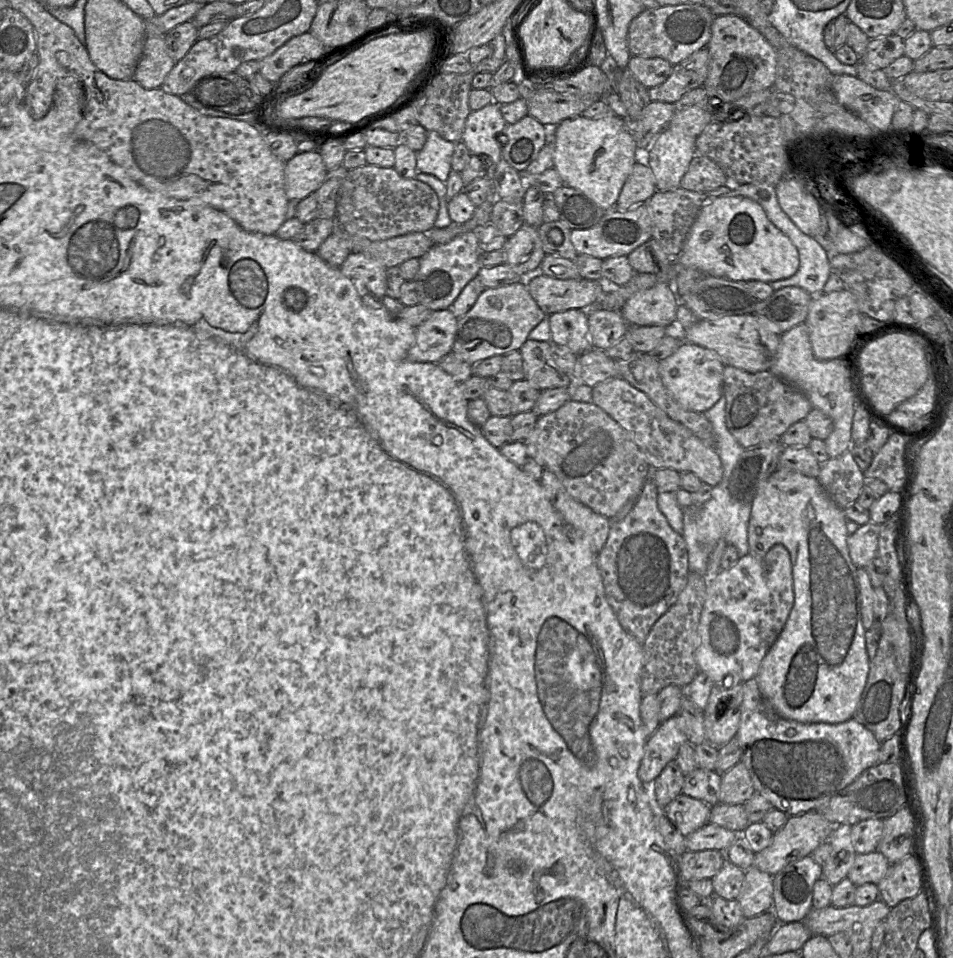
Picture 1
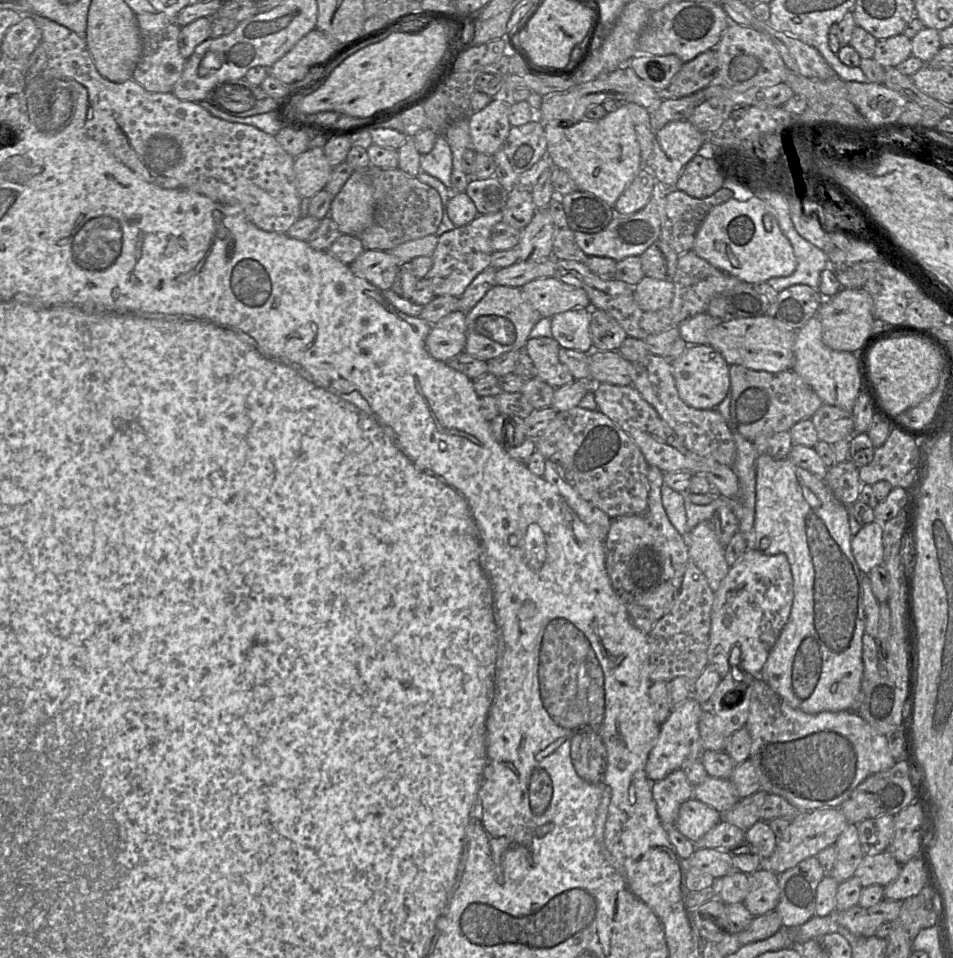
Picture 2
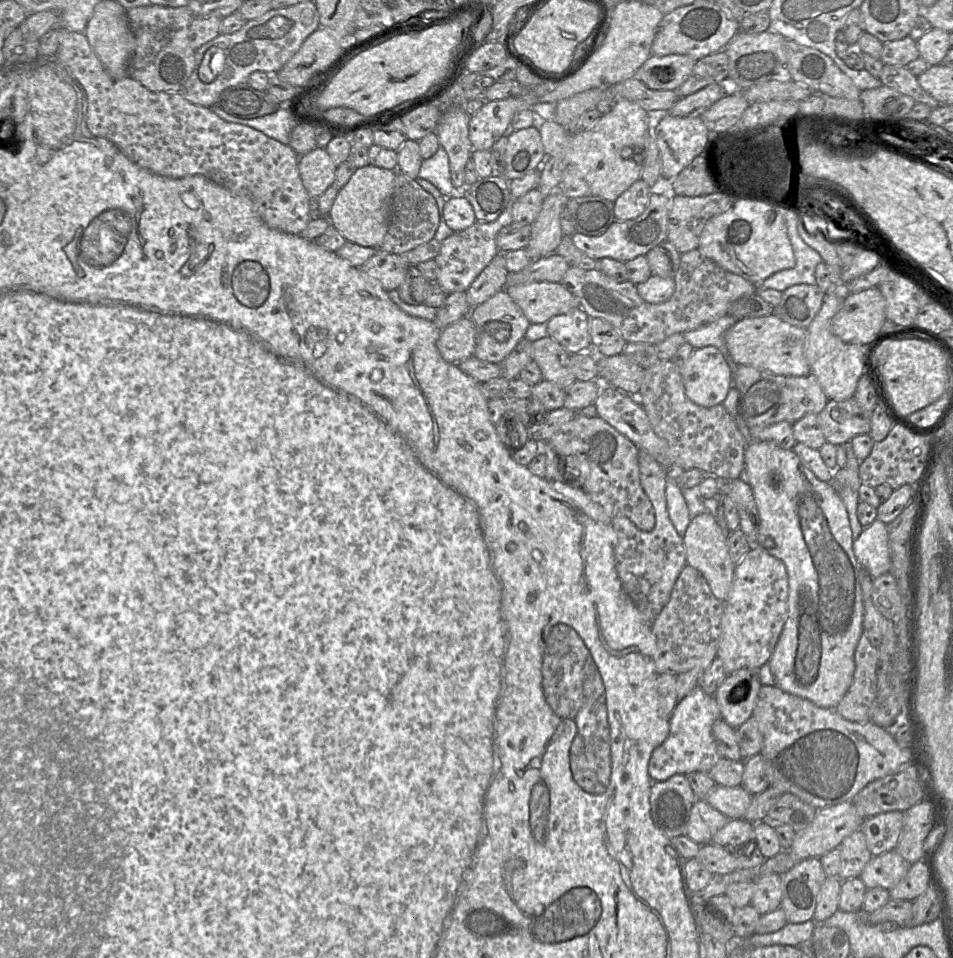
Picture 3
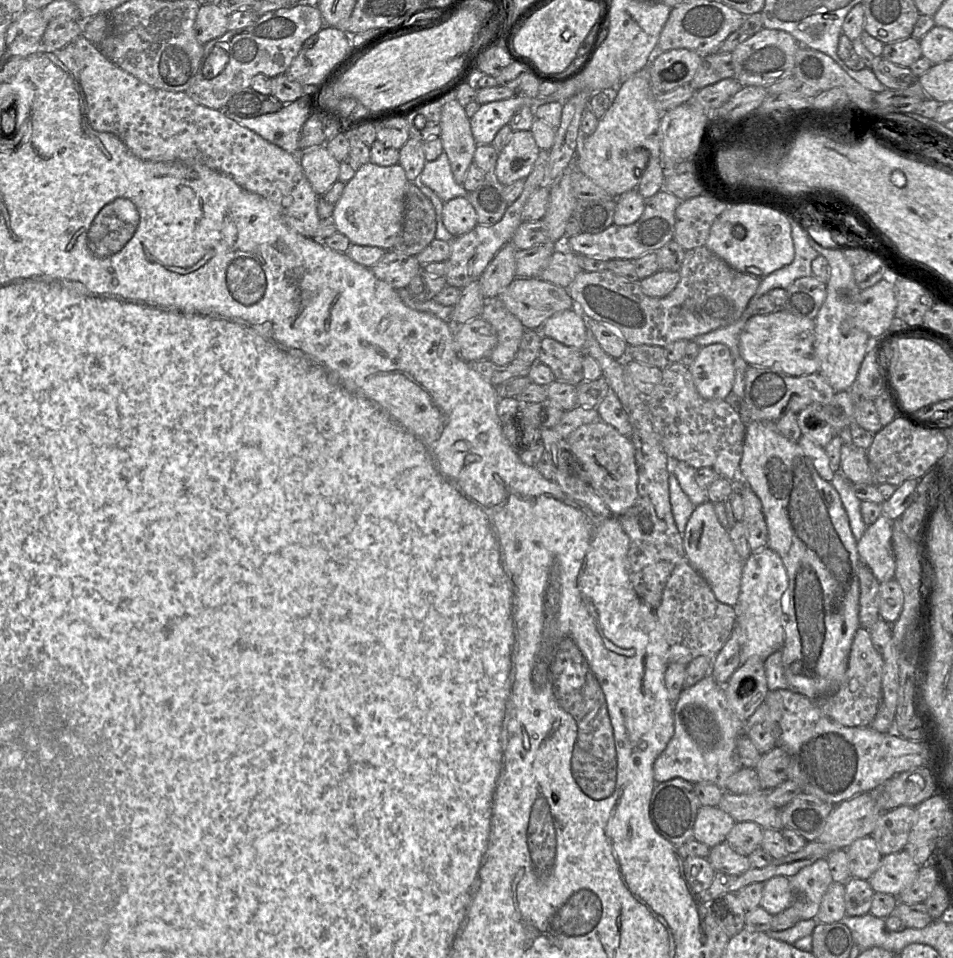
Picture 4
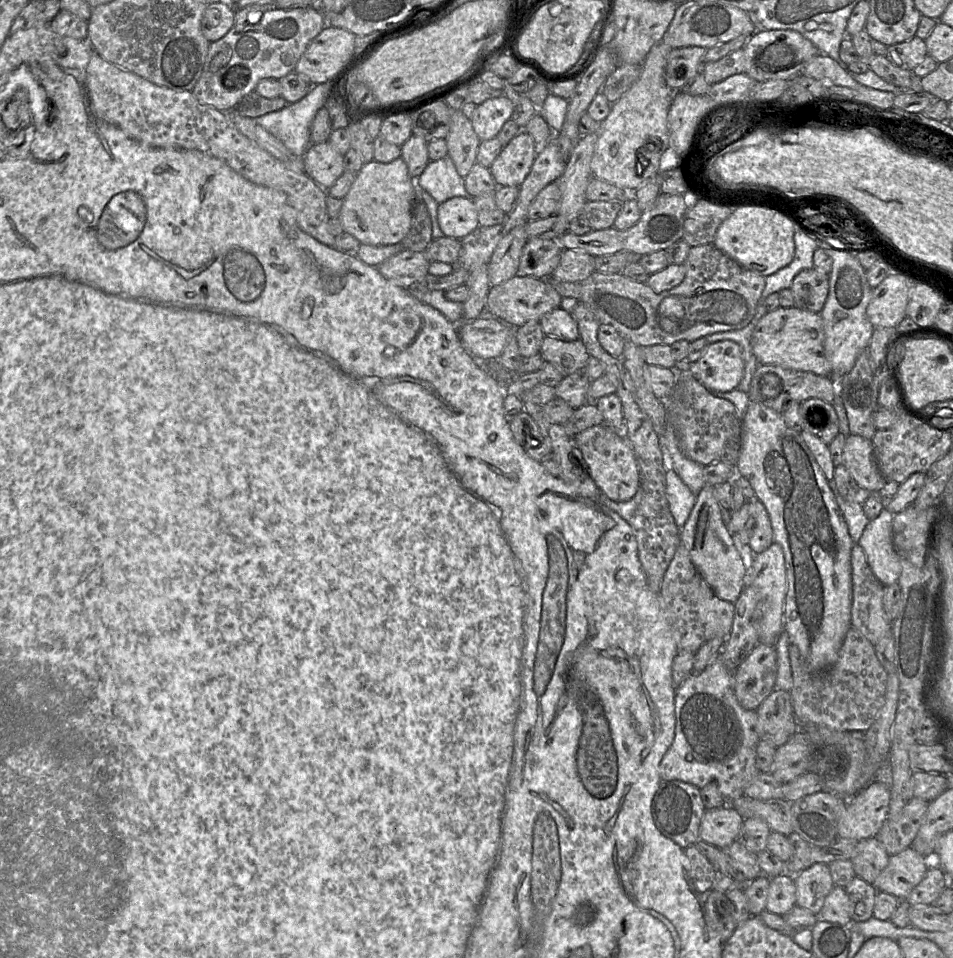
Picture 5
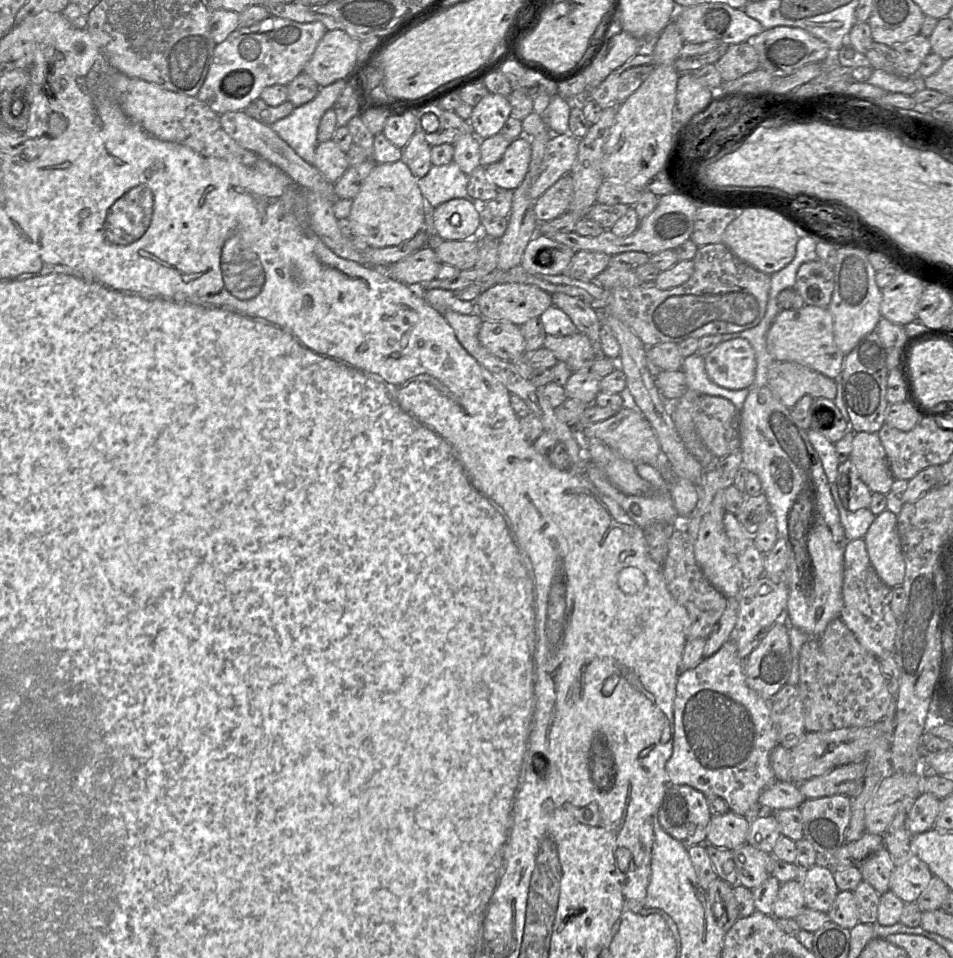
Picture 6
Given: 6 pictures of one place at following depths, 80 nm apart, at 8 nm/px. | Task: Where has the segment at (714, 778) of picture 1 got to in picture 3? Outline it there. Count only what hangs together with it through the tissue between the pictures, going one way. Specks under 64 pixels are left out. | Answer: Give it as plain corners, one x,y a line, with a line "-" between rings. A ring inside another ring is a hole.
716,785
705,798
713,808
729,819
743,819
753,795
743,787
724,787

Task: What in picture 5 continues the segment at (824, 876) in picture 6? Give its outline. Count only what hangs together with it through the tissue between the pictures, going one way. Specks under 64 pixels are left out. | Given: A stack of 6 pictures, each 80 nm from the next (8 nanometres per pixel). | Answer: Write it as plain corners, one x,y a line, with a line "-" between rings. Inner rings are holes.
815,863
794,877
796,905
818,915
834,882
828,864

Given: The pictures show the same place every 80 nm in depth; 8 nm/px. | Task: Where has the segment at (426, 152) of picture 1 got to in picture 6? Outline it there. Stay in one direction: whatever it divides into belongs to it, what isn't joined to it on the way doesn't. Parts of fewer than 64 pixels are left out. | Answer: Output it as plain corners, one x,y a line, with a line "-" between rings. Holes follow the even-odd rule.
454,162
432,165
428,173
417,180
425,202
432,207
454,198
464,198
477,202
468,194
469,175

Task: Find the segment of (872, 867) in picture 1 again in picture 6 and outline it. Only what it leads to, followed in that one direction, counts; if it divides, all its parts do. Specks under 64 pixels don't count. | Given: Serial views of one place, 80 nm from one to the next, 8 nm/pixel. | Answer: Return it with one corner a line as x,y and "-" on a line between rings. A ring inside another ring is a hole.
915,853
903,863
896,863
890,879
889,891
904,903
914,903
928,886
933,874

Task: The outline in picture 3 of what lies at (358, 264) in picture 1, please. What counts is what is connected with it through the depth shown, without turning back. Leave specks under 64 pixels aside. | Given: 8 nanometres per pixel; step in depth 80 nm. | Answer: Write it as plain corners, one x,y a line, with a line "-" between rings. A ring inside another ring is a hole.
377,249
360,268
377,279
386,291
390,291
401,285
409,265
414,264
408,264
399,254

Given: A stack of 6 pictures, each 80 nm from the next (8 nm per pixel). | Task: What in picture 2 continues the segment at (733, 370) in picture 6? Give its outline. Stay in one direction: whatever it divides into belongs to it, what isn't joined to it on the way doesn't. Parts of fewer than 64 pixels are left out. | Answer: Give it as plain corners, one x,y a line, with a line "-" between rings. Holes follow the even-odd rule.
689,345
680,358
672,362
673,375
681,400
696,409
716,409
730,391
730,365
710,345

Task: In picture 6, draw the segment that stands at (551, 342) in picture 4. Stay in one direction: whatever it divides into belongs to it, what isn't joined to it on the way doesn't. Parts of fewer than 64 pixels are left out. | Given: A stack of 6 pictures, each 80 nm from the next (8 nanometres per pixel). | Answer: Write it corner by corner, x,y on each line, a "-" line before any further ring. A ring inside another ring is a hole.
579,331
569,336
545,336
543,346
550,350
558,362
563,362
574,373
590,371
597,355
584,334

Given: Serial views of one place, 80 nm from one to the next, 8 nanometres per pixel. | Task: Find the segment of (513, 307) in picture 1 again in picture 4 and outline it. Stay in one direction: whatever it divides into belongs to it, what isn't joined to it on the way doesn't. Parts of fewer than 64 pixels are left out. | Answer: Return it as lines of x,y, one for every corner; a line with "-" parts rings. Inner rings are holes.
497,299
487,300
479,317
490,323
497,333
497,344
488,359
497,365
509,365
516,358
526,328

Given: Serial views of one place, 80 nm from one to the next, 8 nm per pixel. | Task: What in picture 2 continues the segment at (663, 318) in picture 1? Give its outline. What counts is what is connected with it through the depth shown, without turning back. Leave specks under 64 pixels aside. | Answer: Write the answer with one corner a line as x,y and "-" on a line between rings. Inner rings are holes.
644,276
634,286
634,300
643,311
657,311
671,304
674,285
670,280

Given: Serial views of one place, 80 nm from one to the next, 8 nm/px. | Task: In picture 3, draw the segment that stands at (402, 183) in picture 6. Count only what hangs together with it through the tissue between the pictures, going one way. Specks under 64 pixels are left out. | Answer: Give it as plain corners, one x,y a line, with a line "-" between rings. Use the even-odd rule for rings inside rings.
372,164
357,168
348,182
339,190
328,220
346,239
365,247
380,248
386,235
390,217
390,202
396,170

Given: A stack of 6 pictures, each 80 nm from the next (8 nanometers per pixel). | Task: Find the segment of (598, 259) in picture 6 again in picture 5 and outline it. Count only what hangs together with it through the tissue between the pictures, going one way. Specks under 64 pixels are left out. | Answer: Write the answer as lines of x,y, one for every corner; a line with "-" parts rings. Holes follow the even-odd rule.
563,249
558,266
551,274
565,282
581,282
595,272
595,257
583,250

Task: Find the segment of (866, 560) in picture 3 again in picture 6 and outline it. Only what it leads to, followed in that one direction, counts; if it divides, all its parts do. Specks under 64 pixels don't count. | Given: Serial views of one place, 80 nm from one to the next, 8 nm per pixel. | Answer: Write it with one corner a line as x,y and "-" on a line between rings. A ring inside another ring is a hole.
885,509
876,516
863,539
879,578
890,588
901,586
905,561
897,531
897,515

